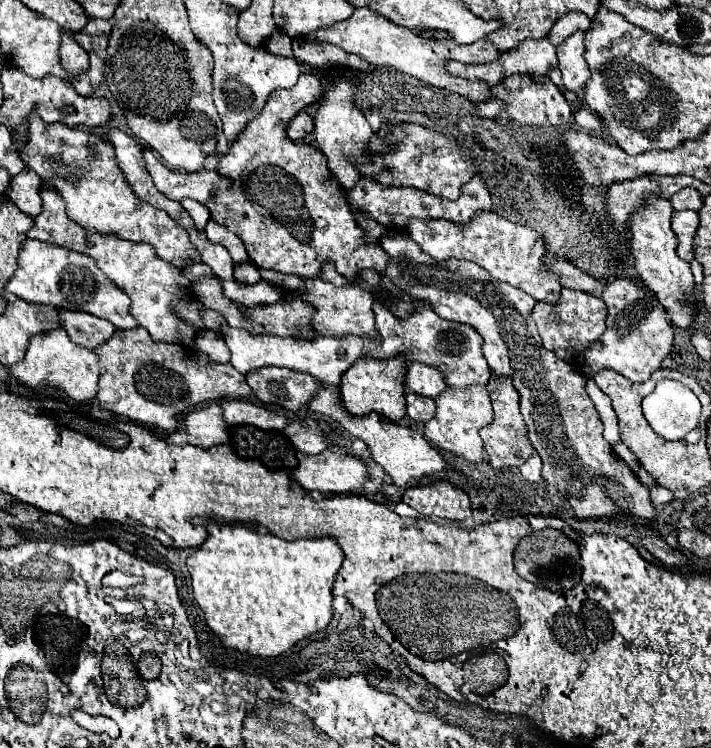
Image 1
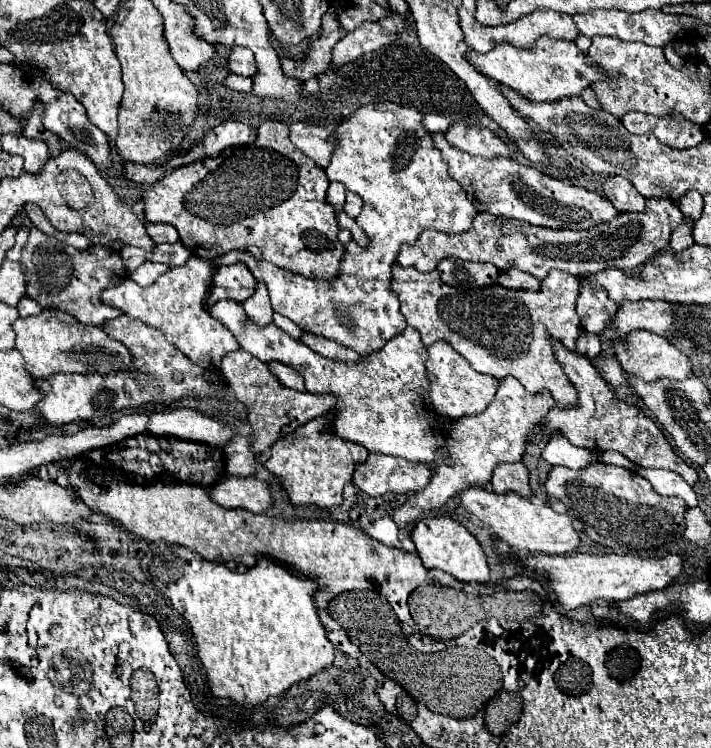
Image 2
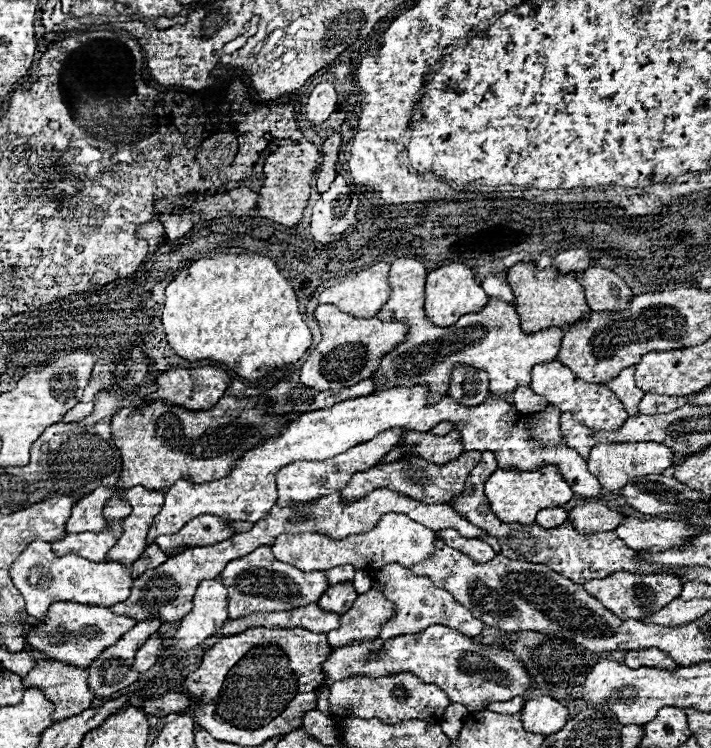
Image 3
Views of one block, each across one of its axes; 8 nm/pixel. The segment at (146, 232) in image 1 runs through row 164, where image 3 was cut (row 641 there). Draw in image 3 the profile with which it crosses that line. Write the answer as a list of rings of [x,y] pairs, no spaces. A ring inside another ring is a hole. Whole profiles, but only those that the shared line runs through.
[[[56,602],[50,606],[46,620],[36,620],[32,616],[24,622],[24,640],[30,648],[42,652],[48,658],[58,658],[60,662],[74,662],[74,666],[90,666],[102,650],[114,646],[122,634],[136,626],[136,620],[124,614],[114,614],[106,606],[86,606],[76,602]]]

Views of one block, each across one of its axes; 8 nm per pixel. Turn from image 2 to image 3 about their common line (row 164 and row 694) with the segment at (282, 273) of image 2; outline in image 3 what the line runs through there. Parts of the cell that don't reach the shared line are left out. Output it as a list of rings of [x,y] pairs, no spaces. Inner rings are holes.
[[[410,672],[390,674],[382,678],[366,678],[366,676],[352,676],[330,686],[328,694],[330,712],[336,716],[352,716],[352,718],[380,718],[386,724],[396,724],[402,720],[426,720],[430,724],[440,724],[444,710],[450,706],[450,700],[442,688],[434,684],[422,682]]]

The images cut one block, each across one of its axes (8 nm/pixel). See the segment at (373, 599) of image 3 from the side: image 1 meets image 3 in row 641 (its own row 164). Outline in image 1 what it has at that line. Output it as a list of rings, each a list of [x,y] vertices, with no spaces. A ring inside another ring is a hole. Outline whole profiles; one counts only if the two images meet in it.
[[[358,78],[352,80],[340,80],[336,84],[336,88],[328,88],[324,98],[320,100],[316,118],[314,118],[314,136],[316,136],[316,144],[318,150],[324,152],[324,156],[328,158],[328,168],[330,172],[338,178],[338,182],[350,190],[356,186],[356,182],[362,178],[362,172],[356,168],[360,164],[366,164],[368,154],[366,154],[366,144],[372,138],[372,128],[366,122],[364,114],[354,106],[352,102],[352,94],[358,86]],[[356,164],[356,166],[354,166]]]

